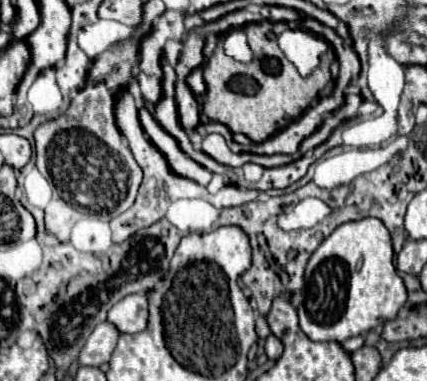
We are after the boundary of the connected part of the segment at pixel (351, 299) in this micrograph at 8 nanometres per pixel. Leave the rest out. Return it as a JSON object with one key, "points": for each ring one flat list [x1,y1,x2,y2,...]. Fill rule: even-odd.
{"points":[[378,218,338,226,308,260,306,286,300,292,302,304,298,304,302,332,318,342,344,342,396,318,406,302,406,288,392,258,390,232]]}

